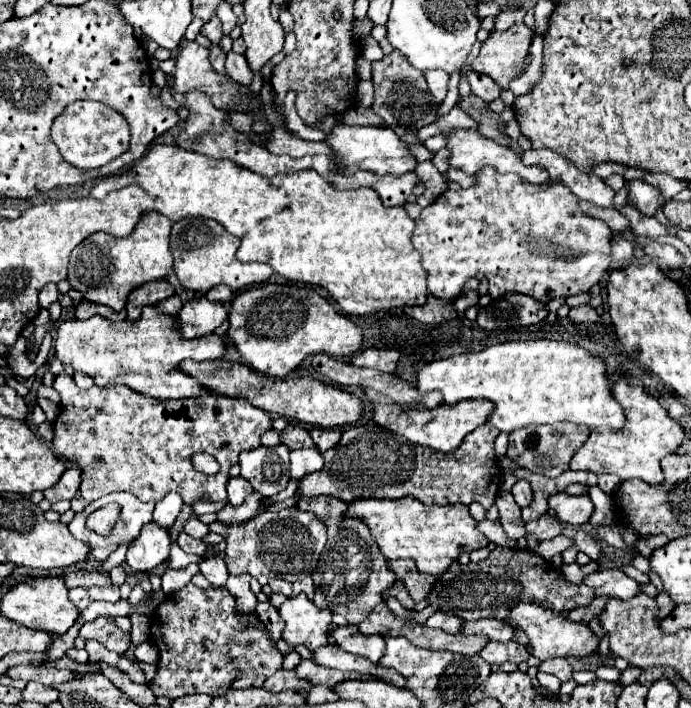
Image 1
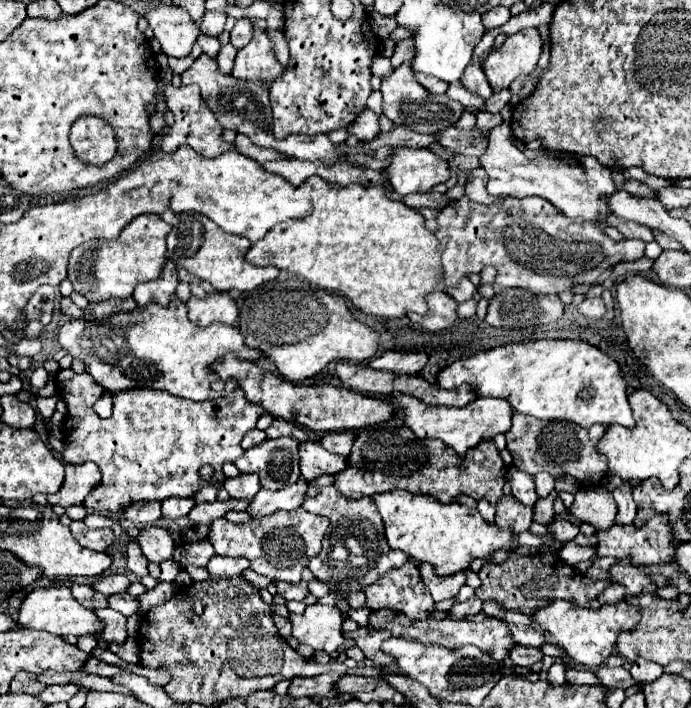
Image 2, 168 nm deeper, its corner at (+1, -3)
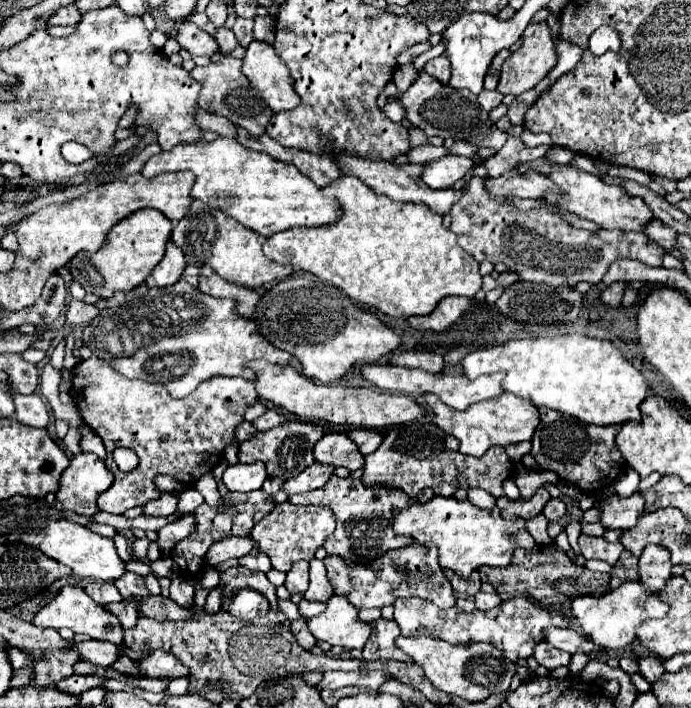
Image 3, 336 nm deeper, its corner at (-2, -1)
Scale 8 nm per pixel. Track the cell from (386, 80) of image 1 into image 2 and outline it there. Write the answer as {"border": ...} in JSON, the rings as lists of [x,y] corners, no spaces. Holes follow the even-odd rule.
{"border":[[[402,64],[400,68],[394,70],[392,76],[384,78],[380,90],[384,96],[384,102],[382,102],[384,114],[396,126],[404,124],[420,134],[436,134],[440,130],[446,130],[448,126],[454,126],[464,114],[464,106],[460,102],[450,100],[446,94],[430,94],[428,90],[424,90],[424,86],[416,80],[412,68],[408,70],[408,64]]]}

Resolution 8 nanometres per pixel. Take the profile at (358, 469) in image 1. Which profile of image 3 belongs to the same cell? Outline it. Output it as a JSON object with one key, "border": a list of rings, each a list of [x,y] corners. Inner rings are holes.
{"border":[[[413,422],[407,426],[391,428],[385,432],[381,446],[365,458],[363,484],[365,486],[391,486],[403,490],[409,498],[431,488],[439,496],[453,496],[457,488],[483,488],[495,498],[501,498],[503,480],[511,476],[513,462],[507,458],[503,446],[491,446],[481,458],[461,456],[455,438],[443,434],[429,422]]]}

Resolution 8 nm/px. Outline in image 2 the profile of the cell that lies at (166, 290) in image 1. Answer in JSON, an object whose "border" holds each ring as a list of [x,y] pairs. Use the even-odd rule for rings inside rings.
{"border":[[[168,260],[162,274],[156,280],[136,286],[134,300],[138,302],[138,306],[146,306],[148,302],[158,302],[158,304],[166,306],[170,302],[170,296],[176,290],[176,284],[178,284],[176,266],[172,264],[172,260]]]}

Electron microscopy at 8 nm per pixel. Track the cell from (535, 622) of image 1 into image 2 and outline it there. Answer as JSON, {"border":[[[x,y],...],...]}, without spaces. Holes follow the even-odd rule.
{"border":[[[556,600],[542,610],[536,610],[534,618],[548,634],[548,638],[558,644],[558,648],[562,648],[574,662],[588,668],[598,668],[614,652],[618,634],[631,630],[639,623],[641,611],[626,600],[620,600],[616,604],[604,604],[600,608],[578,606],[570,600]]]}

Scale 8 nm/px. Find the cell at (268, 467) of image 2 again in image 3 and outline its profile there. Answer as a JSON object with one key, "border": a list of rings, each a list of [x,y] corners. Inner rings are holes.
{"border":[[[287,420],[281,426],[277,426],[275,430],[257,432],[251,440],[243,442],[239,446],[239,460],[241,462],[263,462],[269,478],[289,480],[289,478],[295,478],[301,470],[305,470],[307,466],[311,466],[315,462],[311,450],[321,436],[323,436],[323,428],[317,424]]]}

